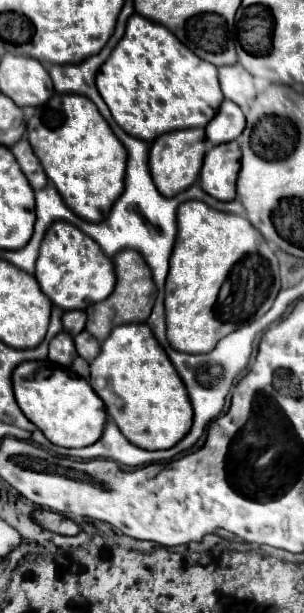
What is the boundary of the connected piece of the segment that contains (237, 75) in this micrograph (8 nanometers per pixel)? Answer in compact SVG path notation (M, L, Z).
M236 62L234 66L220 66L218 80L224 98L236 102L246 112L250 102L256 98L254 76L240 62Z

